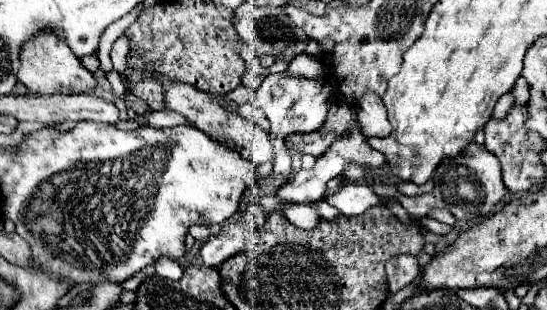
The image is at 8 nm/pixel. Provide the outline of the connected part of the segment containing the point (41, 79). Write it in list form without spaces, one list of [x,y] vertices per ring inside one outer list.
[[[46,33],[40,35],[32,41],[28,41],[22,49],[22,67],[18,71],[18,79],[34,93],[34,95],[56,95],[64,89],[68,89],[70,93],[90,93],[96,91],[98,81],[96,77],[86,71],[80,63],[80,59],[70,53],[70,47],[62,41],[58,41],[58,37],[54,33]]]

